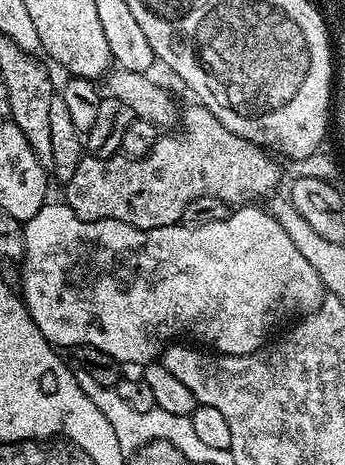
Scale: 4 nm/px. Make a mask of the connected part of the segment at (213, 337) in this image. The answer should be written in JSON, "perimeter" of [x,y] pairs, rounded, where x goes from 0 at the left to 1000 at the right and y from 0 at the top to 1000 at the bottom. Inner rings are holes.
{"perimeter":[[[136,432],[130,439],[113,441],[104,465],[72,471],[64,490],[70,551],[58,566],[58,578],[64,578],[58,639],[75,652],[75,669],[93,680],[104,705],[116,705],[122,720],[159,748],[264,744],[330,768],[342,781],[380,778],[383,785],[400,787],[397,791],[412,791],[449,776],[484,744],[536,729],[542,725],[536,718],[551,718],[548,733],[554,738],[638,761],[728,761],[757,753],[786,733],[788,723],[803,720],[832,697],[901,675],[933,652],[939,639],[939,609],[928,602],[928,594],[916,594],[916,576],[904,576],[904,568],[893,568],[893,559],[881,559],[870,533],[858,533],[858,525],[846,525],[835,499],[823,499],[823,490],[812,490],[812,482],[800,482],[800,473],[780,460],[780,454],[762,445],[757,452],[754,445],[757,441],[748,439],[704,441],[670,456],[655,471],[620,480],[507,482],[475,490],[409,495],[383,482],[359,482],[348,473],[246,477],[209,456],[209,447],[194,443],[188,432]]]}

